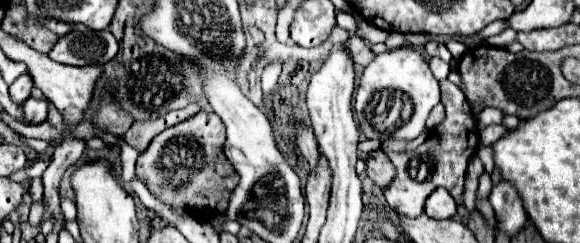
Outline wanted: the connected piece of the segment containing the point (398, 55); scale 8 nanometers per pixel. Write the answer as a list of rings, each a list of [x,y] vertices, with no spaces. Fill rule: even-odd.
[[[398,48],[398,50],[390,50],[384,54],[378,54],[374,58],[374,64],[364,68],[364,74],[360,78],[360,86],[356,90],[356,100],[354,100],[354,112],[356,112],[356,120],[360,130],[364,132],[366,138],[396,138],[396,140],[414,140],[418,138],[424,130],[426,130],[426,118],[430,114],[430,110],[440,102],[440,88],[438,88],[438,80],[434,78],[434,74],[428,68],[428,62],[422,58],[422,54],[418,54],[416,50],[410,48]],[[382,90],[400,90],[402,94],[406,94],[412,100],[414,106],[414,114],[408,122],[402,122],[402,126],[396,126],[392,132],[388,132],[388,128],[384,128],[382,132],[378,130],[378,126],[374,126],[374,122],[370,122],[364,112],[374,112],[374,108],[370,110],[368,106],[378,106],[378,98],[382,94]]]

